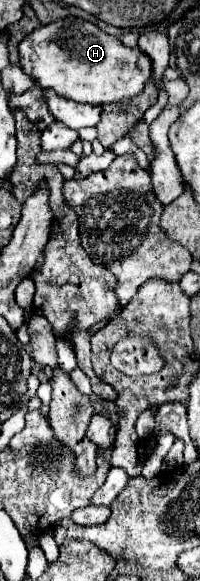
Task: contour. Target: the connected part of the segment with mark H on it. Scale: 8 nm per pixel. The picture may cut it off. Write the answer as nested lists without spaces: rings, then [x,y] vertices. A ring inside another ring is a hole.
[[[74,16],[40,24],[18,46],[20,68],[34,78],[42,90],[54,90],[74,102],[110,104],[134,98],[152,78],[152,62],[140,48],[126,48],[120,38],[102,32],[96,24]]]

